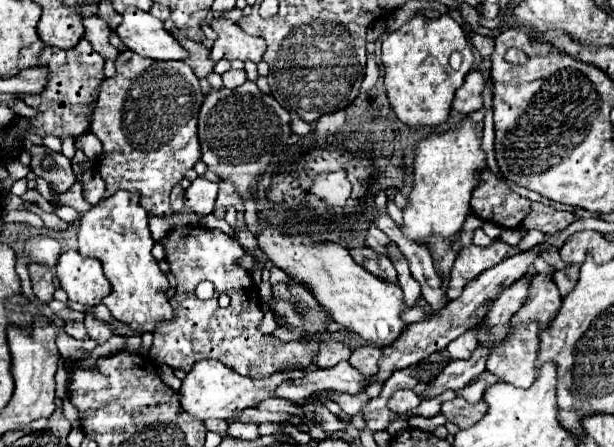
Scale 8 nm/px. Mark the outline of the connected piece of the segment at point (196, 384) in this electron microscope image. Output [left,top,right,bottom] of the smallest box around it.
[180,360,288,420]

